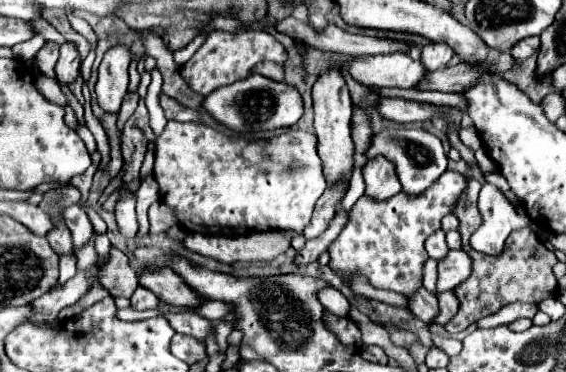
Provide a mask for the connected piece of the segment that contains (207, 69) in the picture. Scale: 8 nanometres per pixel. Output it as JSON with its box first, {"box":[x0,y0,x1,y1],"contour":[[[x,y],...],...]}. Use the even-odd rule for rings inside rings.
{"box":[183,31,287,95],"contour":[[[213,31],[203,41],[203,45],[195,51],[195,55],[183,65],[183,79],[187,85],[201,93],[209,95],[213,89],[219,89],[221,85],[229,85],[233,81],[239,81],[241,77],[247,77],[247,73],[261,61],[273,61],[283,65],[287,59],[287,53],[283,45],[267,31],[247,31],[247,33],[221,33]]]}

